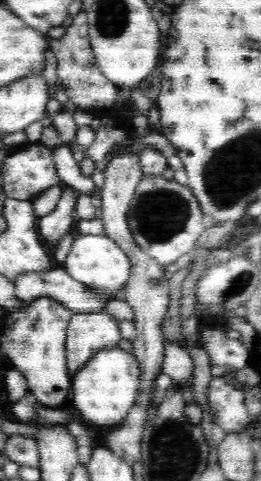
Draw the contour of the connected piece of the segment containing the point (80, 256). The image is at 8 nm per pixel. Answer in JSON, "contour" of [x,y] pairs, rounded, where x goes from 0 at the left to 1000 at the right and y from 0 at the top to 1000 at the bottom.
{"contour":[[[310,486],[280,499],[238,553],[284,582],[406,613],[452,611],[498,578],[502,545],[490,530],[414,489]]]}

